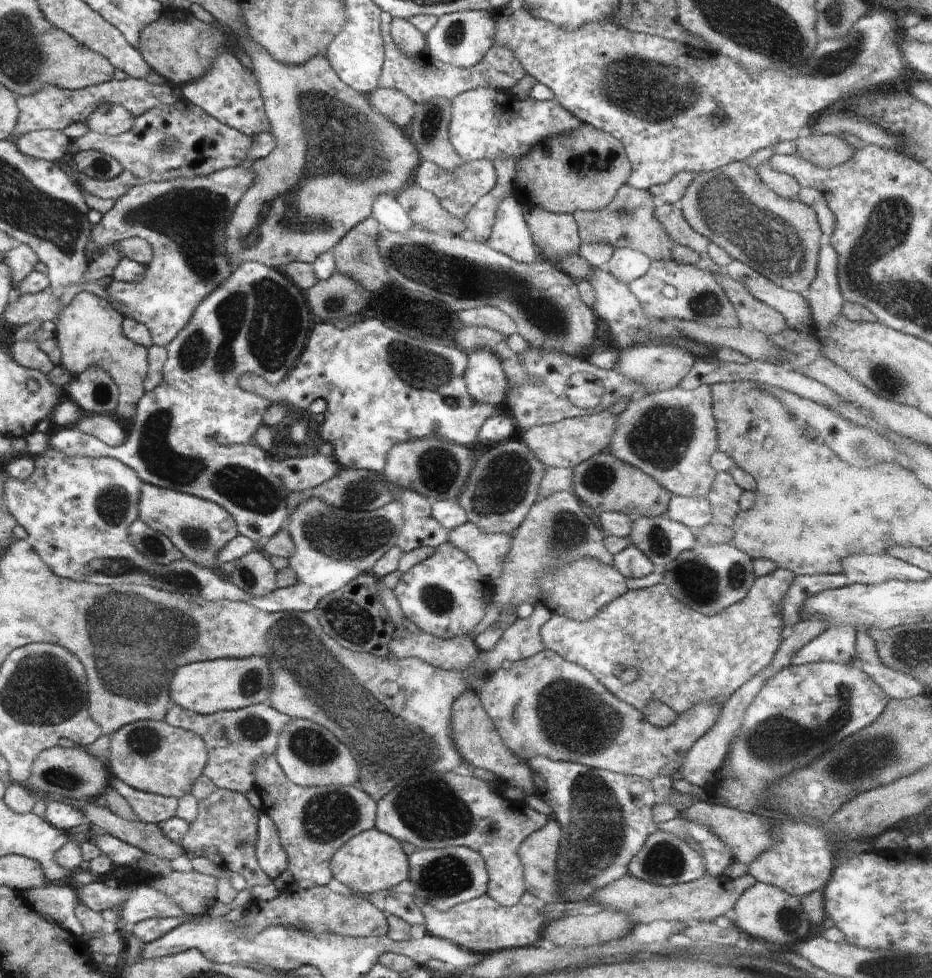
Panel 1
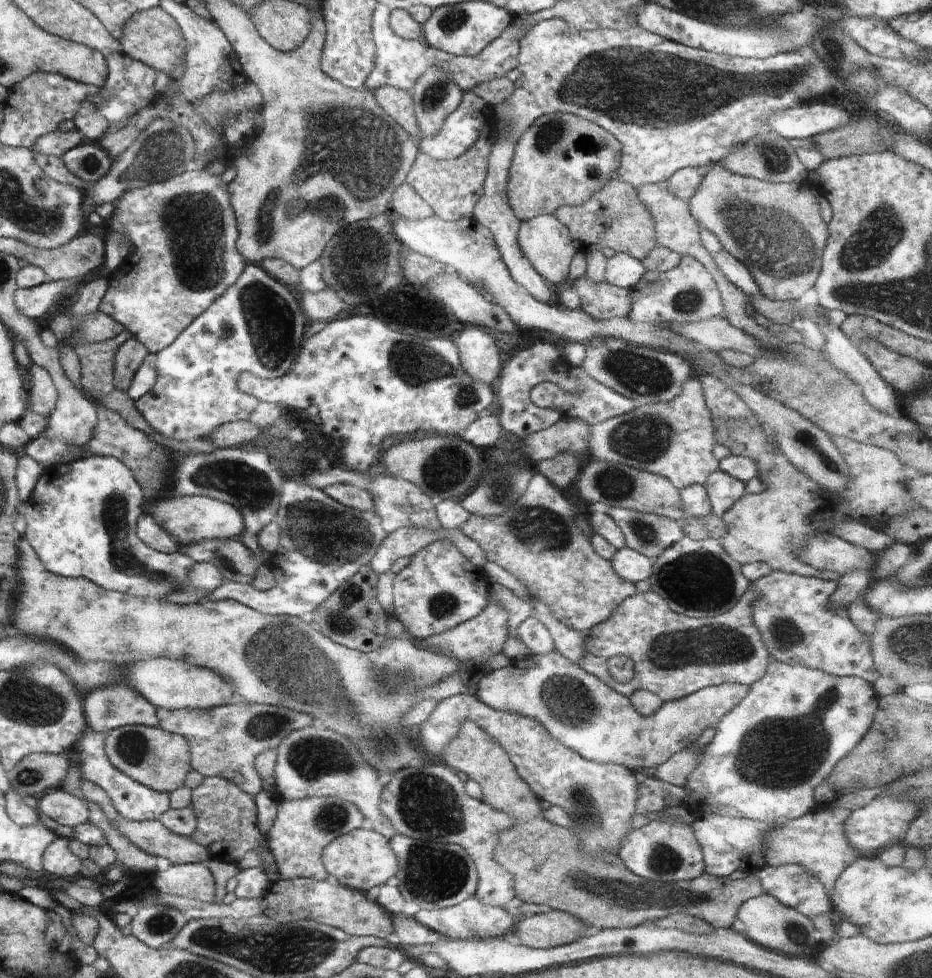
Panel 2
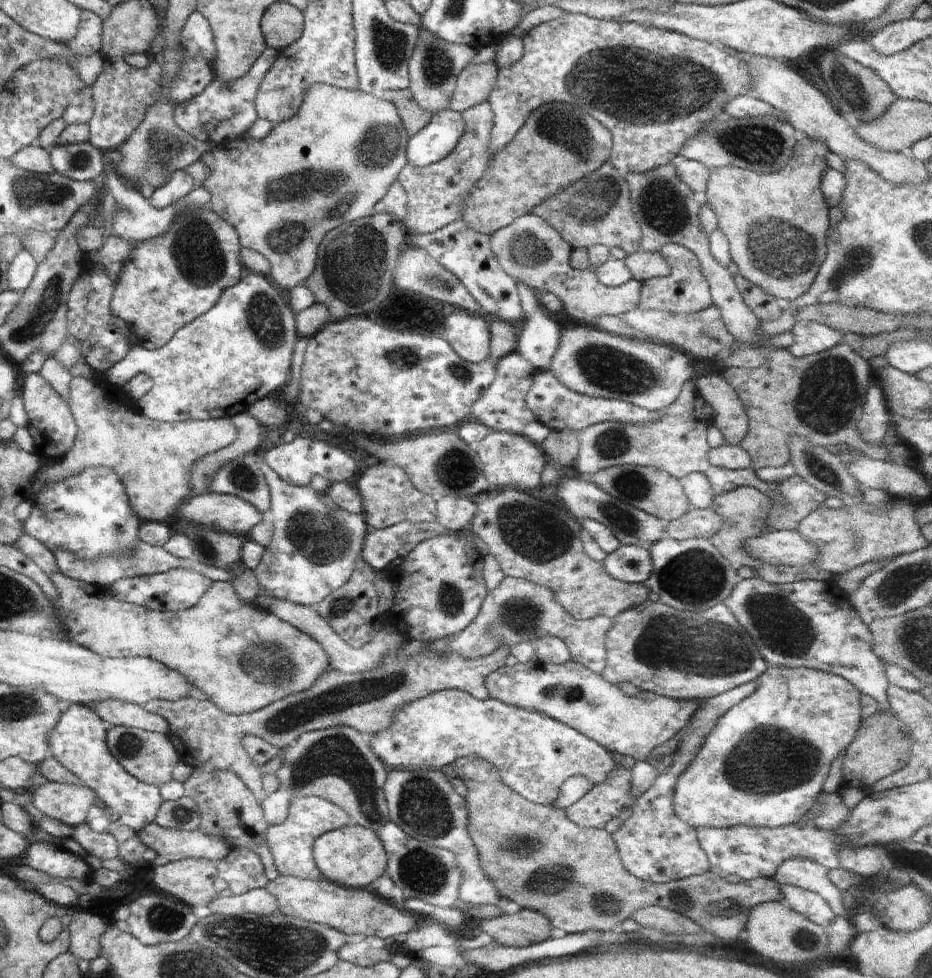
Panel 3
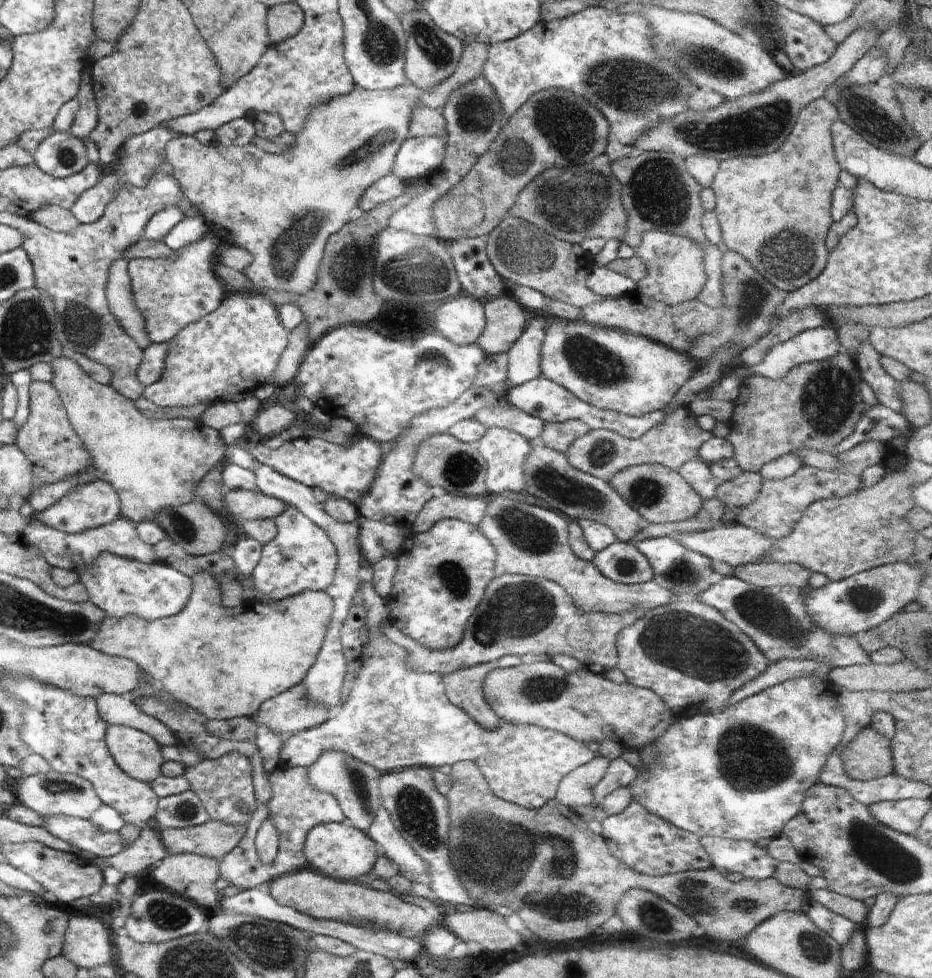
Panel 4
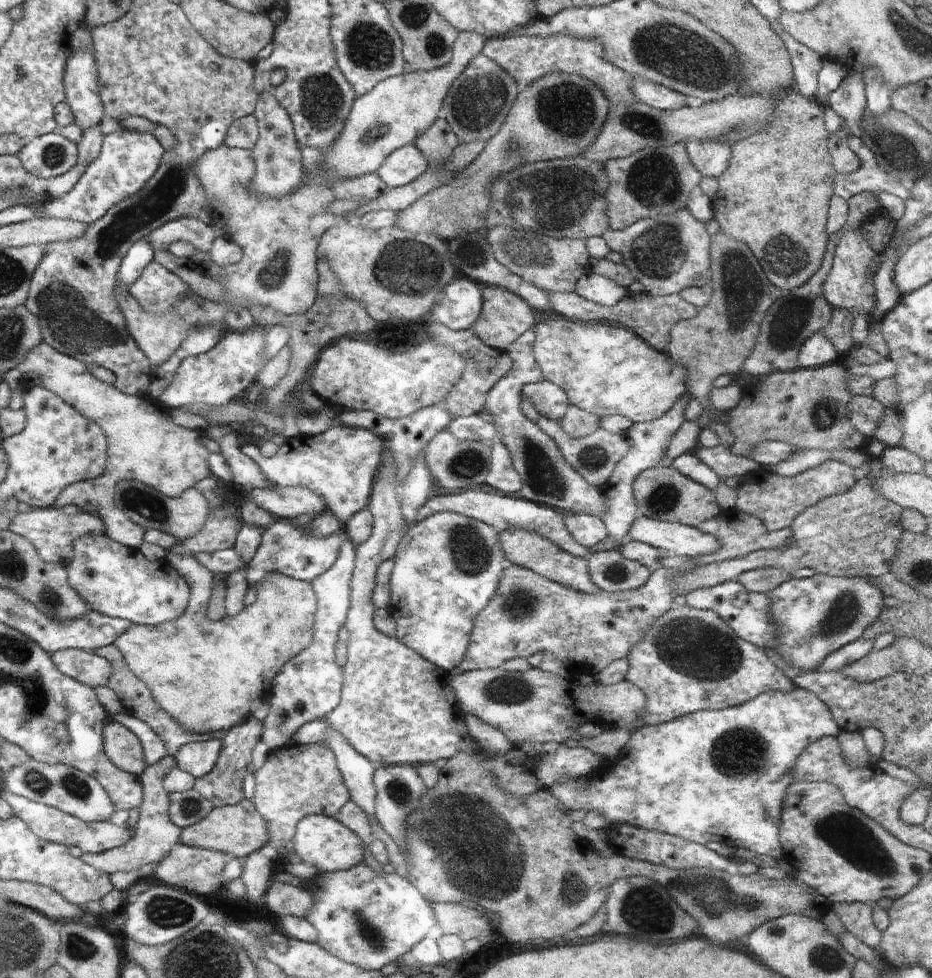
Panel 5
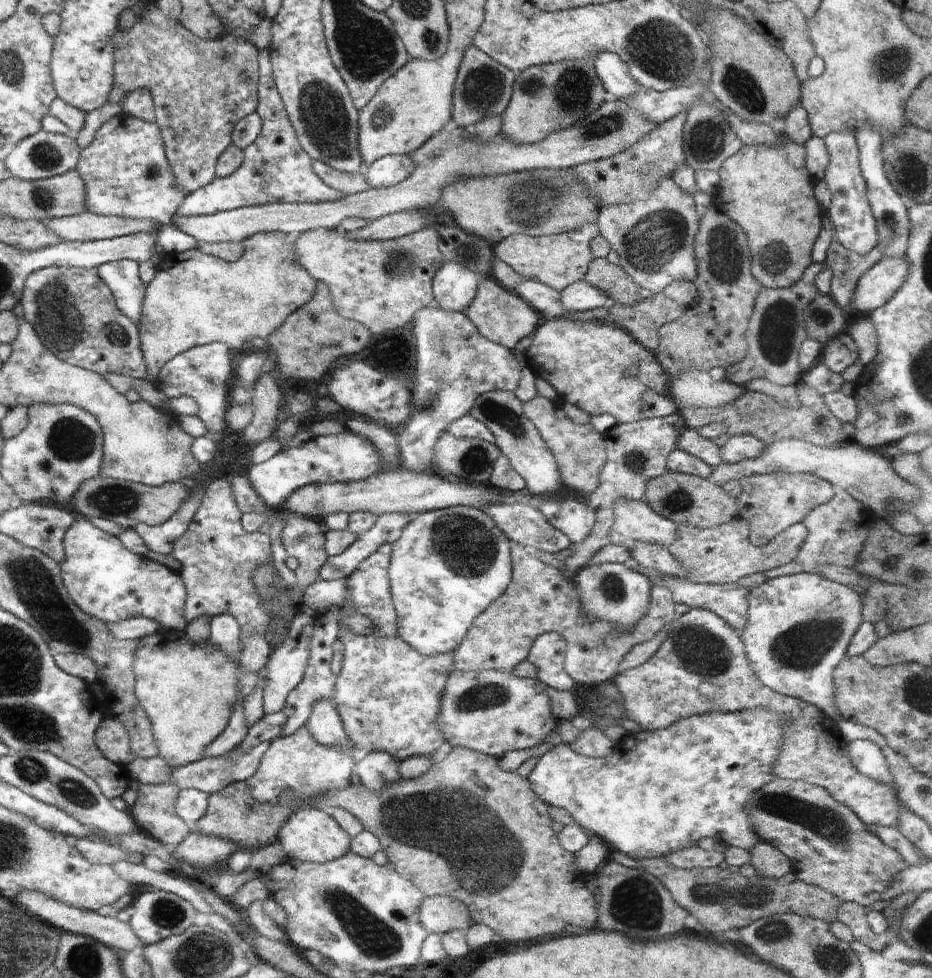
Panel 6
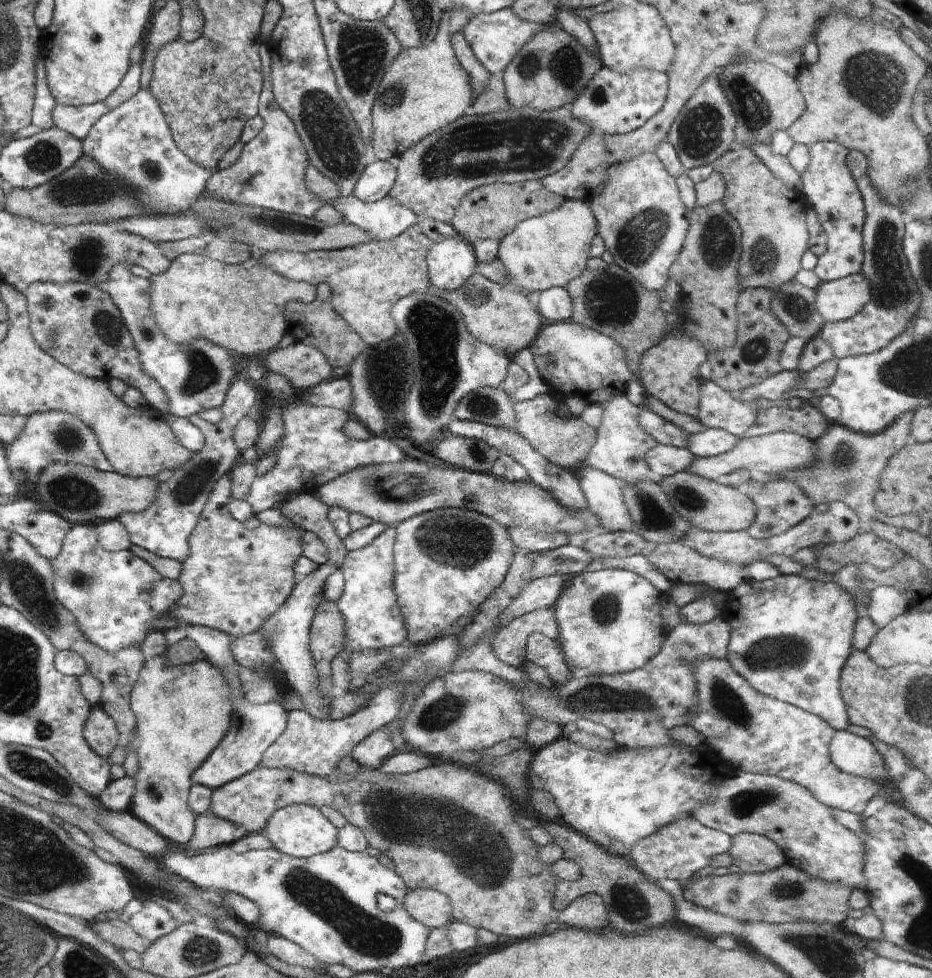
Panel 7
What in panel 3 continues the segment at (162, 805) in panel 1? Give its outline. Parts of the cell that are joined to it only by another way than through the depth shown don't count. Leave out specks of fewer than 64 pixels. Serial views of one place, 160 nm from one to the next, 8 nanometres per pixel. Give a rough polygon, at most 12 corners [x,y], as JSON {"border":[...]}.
{"border":[[90,707],[60,715],[53,757],[135,832],[155,822],[161,788],[132,776]]}

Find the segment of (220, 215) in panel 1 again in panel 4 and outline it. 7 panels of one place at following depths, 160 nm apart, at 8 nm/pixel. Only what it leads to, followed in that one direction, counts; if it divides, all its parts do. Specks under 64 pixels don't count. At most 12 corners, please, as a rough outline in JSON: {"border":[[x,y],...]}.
{"border":[[208,231],[174,258],[129,260],[154,344],[232,293]]}

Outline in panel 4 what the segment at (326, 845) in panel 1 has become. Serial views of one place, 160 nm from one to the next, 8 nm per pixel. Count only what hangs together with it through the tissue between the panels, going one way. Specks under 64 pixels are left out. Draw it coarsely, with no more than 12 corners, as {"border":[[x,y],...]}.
{"border":[[279,761],[269,776],[279,849],[271,880],[308,868],[306,835],[346,818],[305,767]]}

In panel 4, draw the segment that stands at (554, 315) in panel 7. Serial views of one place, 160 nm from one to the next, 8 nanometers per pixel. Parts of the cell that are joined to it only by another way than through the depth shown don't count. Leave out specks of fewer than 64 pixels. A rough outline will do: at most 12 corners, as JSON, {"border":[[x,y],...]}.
{"border":[[606,266],[595,267],[586,284],[604,298],[638,289],[631,278]]}

